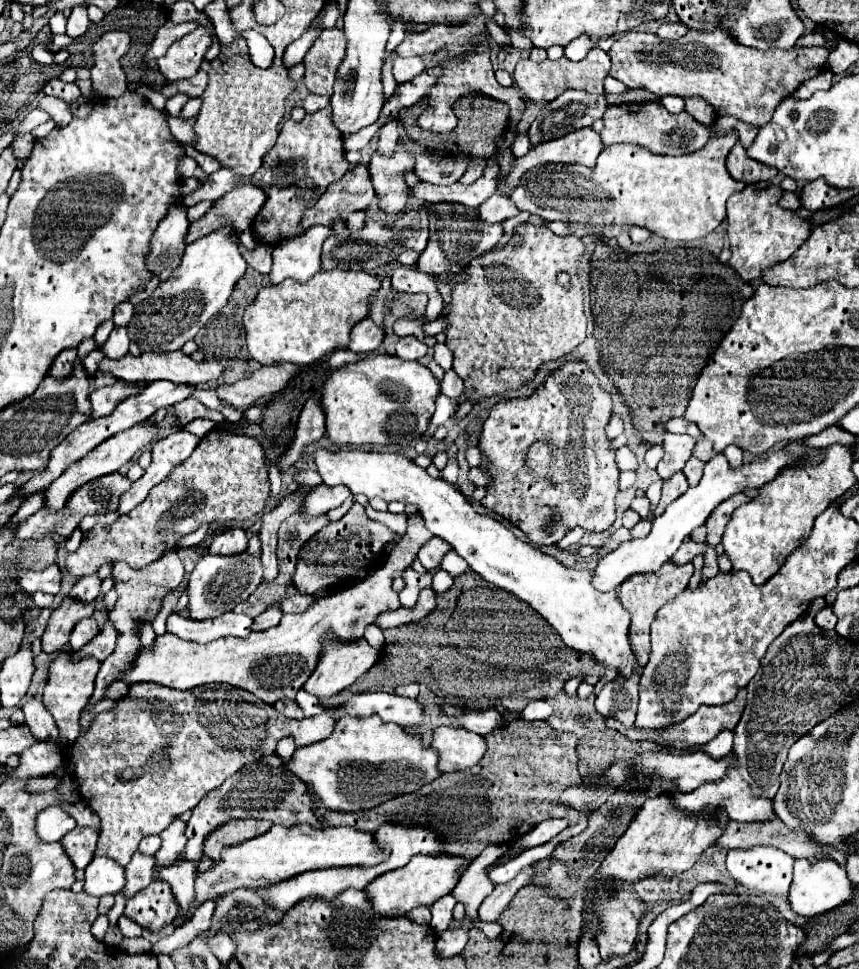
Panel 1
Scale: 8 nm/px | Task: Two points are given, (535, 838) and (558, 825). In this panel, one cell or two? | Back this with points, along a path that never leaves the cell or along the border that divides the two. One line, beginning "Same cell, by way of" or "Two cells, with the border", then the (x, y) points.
Same cell, by way of (547, 834)

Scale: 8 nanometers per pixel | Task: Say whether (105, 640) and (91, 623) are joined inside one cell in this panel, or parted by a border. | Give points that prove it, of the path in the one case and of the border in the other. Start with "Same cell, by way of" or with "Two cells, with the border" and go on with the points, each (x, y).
Two cells, with the border (71, 651), (77, 651), (85, 647), (85, 644), (88, 644), (99, 634), (100, 629)

